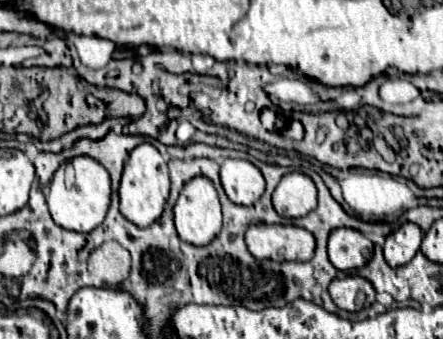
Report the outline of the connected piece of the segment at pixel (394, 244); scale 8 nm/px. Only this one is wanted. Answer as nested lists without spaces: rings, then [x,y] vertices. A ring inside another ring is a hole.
[[[405,223],[385,239],[385,261],[391,267],[407,265],[421,247],[423,231],[415,223]]]

